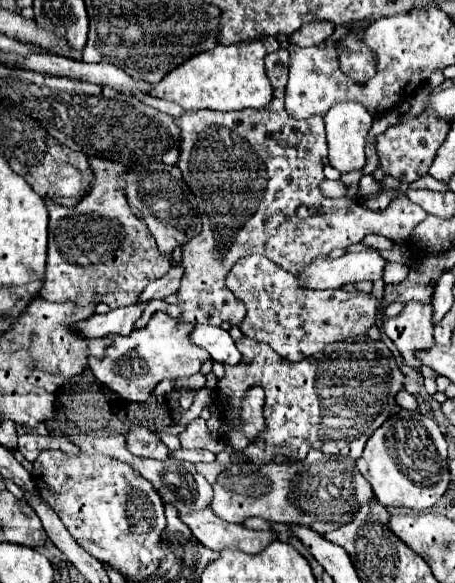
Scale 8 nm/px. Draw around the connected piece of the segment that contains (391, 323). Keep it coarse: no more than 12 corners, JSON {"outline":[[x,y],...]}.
{"outline":[[405,302],[381,328],[403,360],[419,370],[413,352],[433,346],[433,306]]}

